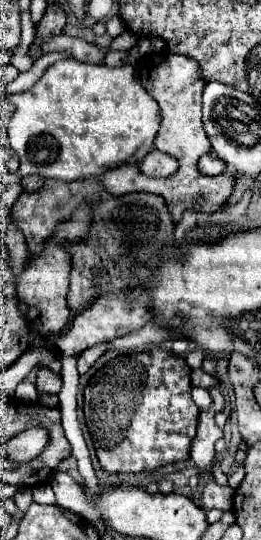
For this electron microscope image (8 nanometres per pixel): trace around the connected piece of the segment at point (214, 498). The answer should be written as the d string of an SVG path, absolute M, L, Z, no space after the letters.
M208 482L202 490L202 508L204 510L228 510L232 508L232 494L234 490L230 486L218 486L216 482Z

